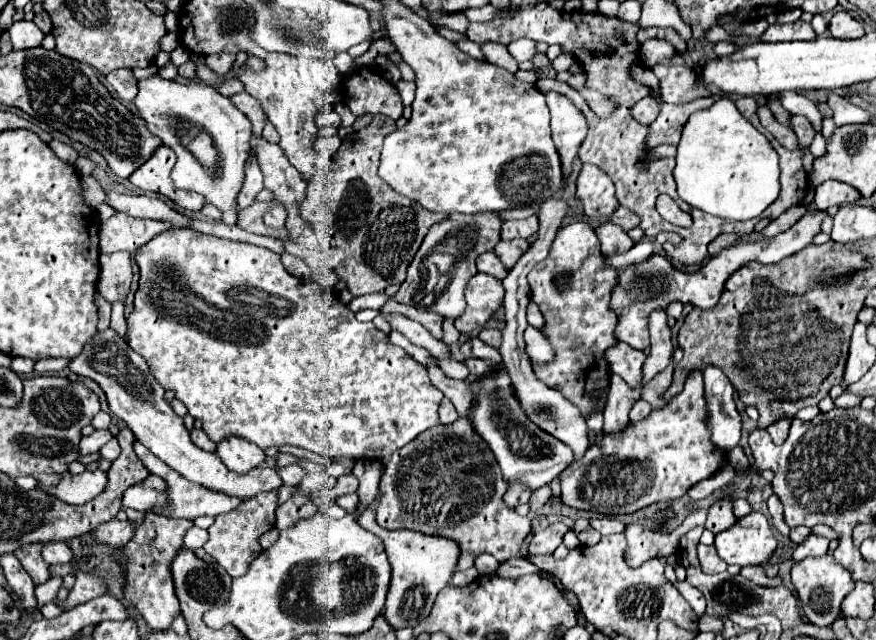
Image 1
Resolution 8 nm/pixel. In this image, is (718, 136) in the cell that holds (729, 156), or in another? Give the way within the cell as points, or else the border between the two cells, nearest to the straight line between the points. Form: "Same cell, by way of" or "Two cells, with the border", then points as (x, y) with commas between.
Same cell, by way of (724, 146)

